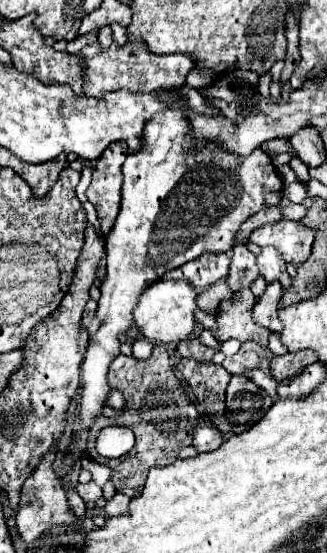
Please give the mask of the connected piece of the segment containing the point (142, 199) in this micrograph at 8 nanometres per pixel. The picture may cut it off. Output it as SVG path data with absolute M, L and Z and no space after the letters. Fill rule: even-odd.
M166 110L152 118L152 122L146 124L144 130L144 146L130 154L122 166L124 184L122 184L122 204L120 214L114 222L114 228L106 236L106 252L108 252L108 264L106 264L106 276L100 284L100 300L98 300L98 318L102 320L100 330L90 338L86 358L82 362L82 400L80 400L80 424L84 430L80 430L78 444L70 446L72 456L84 454L86 450L86 438L88 430L86 426L92 426L96 418L100 416L100 410L104 408L104 400L108 394L106 384L106 372L110 362L120 354L120 340L118 334L126 332L132 326L132 310L138 302L138 296L148 288L154 280L162 278L164 272L174 270L190 260L196 260L204 252L228 252L232 248L234 236L242 222L246 222L250 216L254 216L258 210L266 206L276 206L282 200L282 180L270 160L270 156L264 150L256 150L254 154L242 158L238 154L230 154L222 150L218 144L196 144L190 140L188 132L190 124L182 112ZM134 254L140 256L140 264L136 266Z

